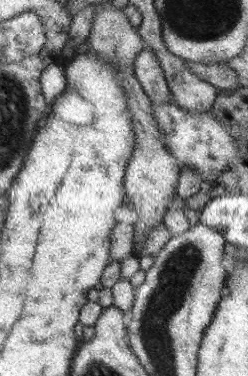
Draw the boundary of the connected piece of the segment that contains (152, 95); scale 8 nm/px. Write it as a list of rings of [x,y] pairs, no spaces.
[[[143,46],[143,50],[137,55],[134,62],[134,75],[152,105],[158,106],[161,102],[172,101],[165,73],[151,49]]]

